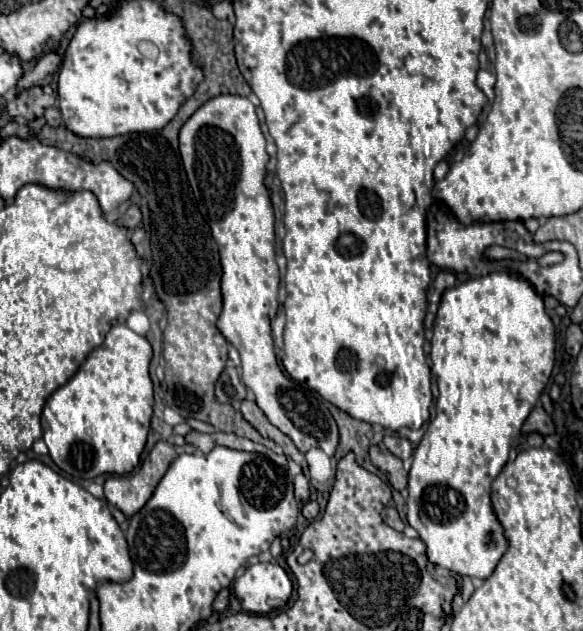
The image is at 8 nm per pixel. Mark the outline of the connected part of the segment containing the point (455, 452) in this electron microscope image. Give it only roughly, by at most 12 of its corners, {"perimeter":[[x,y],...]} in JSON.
{"perimeter":[[512,271],[442,293],[408,517],[434,565],[508,549],[490,485],[550,379]]}

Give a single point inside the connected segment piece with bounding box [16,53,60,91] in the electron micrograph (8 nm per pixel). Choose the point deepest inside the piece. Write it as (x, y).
(42, 73)

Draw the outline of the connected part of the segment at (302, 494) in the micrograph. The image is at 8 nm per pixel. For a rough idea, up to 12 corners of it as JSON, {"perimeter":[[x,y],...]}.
{"perimeter":[[304,473],[296,475],[296,499],[310,497],[310,481]]}

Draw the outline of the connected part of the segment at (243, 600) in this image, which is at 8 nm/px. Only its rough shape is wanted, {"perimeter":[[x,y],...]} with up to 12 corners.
{"perimeter":[[274,562],[256,563],[234,581],[248,613],[284,607],[292,589]]}

